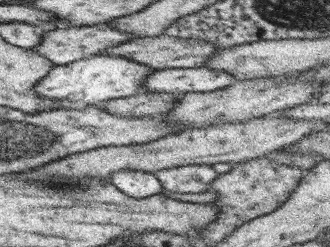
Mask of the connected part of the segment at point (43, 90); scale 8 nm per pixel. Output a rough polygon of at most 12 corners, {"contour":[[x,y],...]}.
{"contour":[[98,53],[52,67],[33,87],[62,105],[140,93],[150,66]]}

